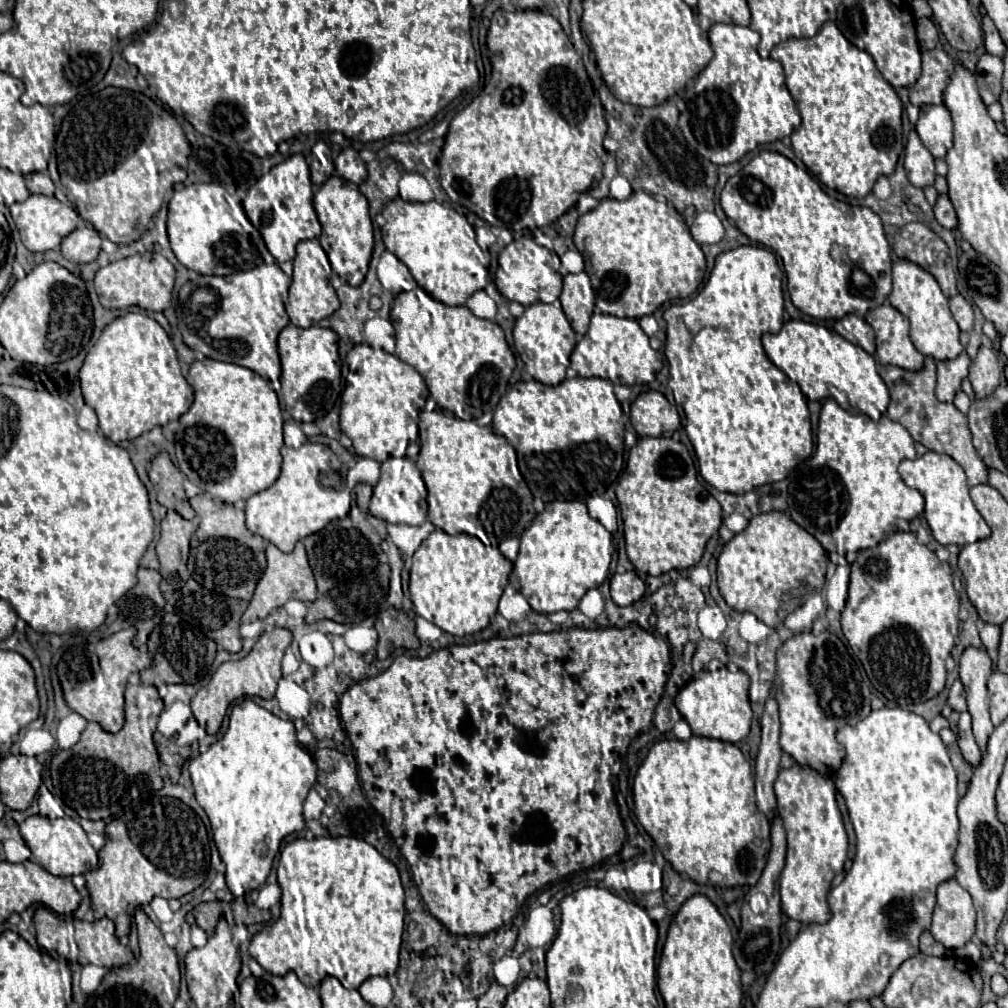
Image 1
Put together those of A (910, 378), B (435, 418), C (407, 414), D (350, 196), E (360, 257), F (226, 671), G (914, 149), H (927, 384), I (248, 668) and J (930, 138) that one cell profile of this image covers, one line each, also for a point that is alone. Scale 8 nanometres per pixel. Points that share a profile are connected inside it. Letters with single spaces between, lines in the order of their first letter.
A H
B
C
D E
F I
G
J

